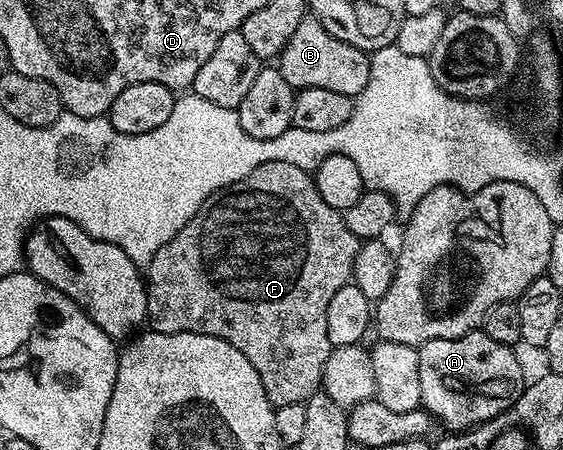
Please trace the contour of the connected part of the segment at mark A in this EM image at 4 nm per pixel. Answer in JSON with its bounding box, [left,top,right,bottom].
[417,332,524,432]

